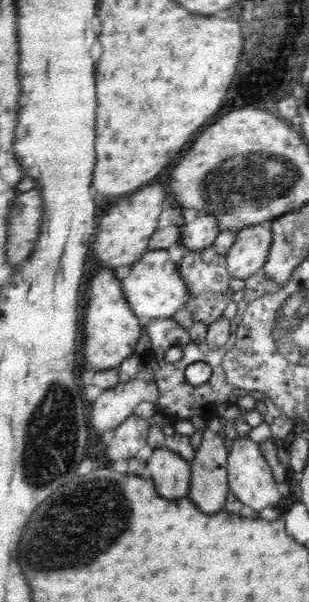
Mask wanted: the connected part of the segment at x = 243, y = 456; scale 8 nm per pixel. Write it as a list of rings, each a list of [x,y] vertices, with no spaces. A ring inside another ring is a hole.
[[[250,434],[243,437],[238,436],[231,443],[229,462],[228,471],[231,491],[246,505],[250,505],[257,513],[262,513],[268,507],[277,508],[280,505],[286,490],[278,483],[273,467],[262,451],[261,443],[254,440]]]

